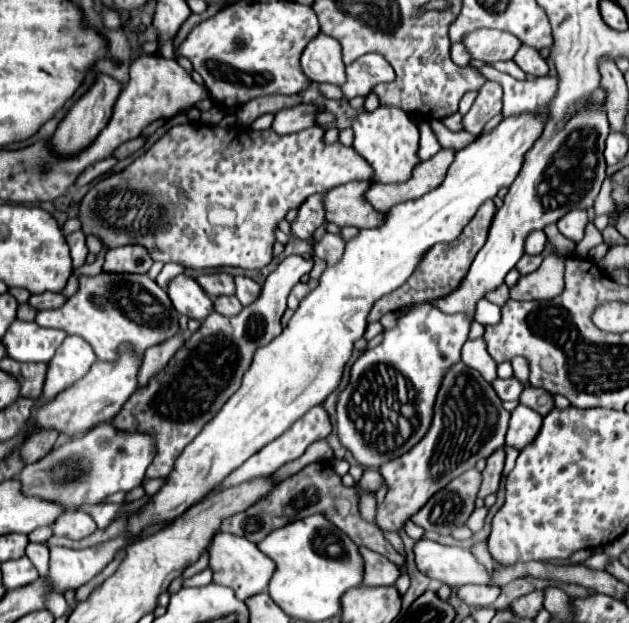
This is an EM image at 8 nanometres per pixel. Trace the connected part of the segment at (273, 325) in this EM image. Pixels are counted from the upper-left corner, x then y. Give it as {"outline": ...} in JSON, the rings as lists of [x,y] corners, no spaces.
{"outline":[[[290,255],[266,277],[260,297],[244,307],[238,315],[224,317],[212,311],[202,321],[200,329],[194,331],[192,337],[186,339],[184,345],[174,353],[168,365],[158,371],[148,385],[140,387],[112,419],[116,429],[148,433],[156,441],[156,455],[146,469],[148,479],[170,475],[184,447],[240,387],[242,375],[250,367],[254,351],[280,335],[280,319],[286,311],[286,297],[292,291],[292,285],[298,283],[302,275],[310,273],[312,265],[312,259]]]}

